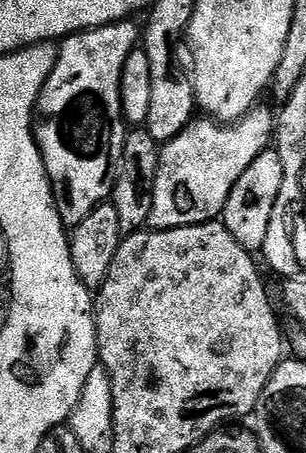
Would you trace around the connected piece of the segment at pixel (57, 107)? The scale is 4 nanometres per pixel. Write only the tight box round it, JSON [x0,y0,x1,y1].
[33,19,141,227]

